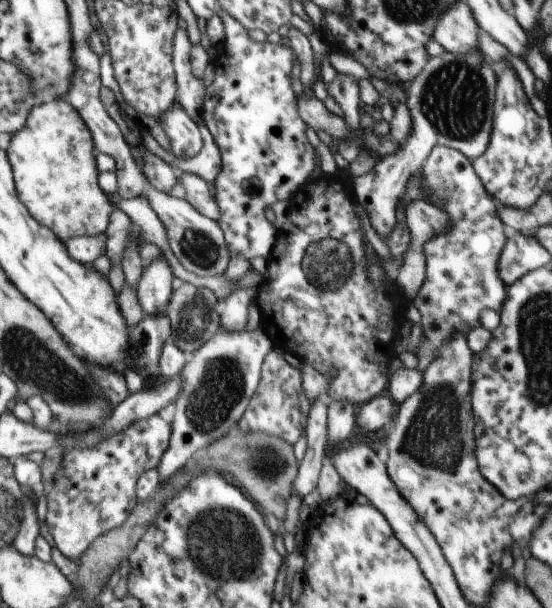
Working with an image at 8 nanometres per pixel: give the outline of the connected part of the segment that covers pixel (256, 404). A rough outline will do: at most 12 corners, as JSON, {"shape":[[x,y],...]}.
{"shape":[[272,346],[242,416],[293,445],[311,402],[300,370]]}

